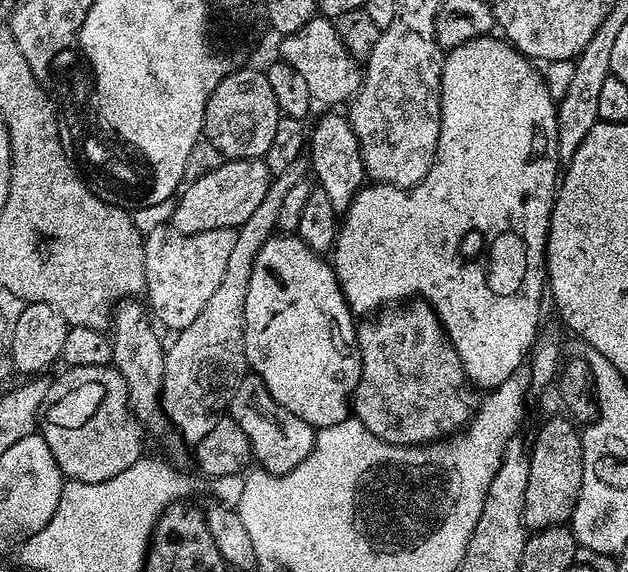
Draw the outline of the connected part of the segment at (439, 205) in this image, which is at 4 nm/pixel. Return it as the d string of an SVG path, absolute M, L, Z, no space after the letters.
M502 36L478 37L461 47L450 50L443 58L441 75L441 135L433 167L429 175L414 189L399 189L395 185L378 183L364 184L353 203L342 214L339 238L333 250L333 268L341 291L352 314L374 315L384 308L385 303L403 303L419 298L435 308L439 322L447 330L447 338L461 359L468 382L480 385L483 391L496 389L524 368L529 354L537 344L539 333L539 308L545 301L547 280L547 228L551 226L551 212L555 206L555 194L561 180L561 162L557 143L557 102L549 95L540 66L530 57L511 46Z

